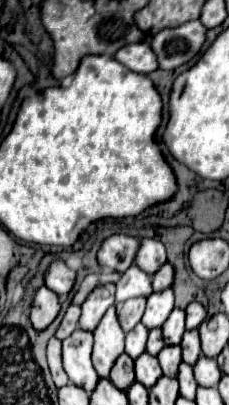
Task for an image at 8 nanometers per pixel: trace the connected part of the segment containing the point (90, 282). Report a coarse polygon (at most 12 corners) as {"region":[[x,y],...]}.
{"region":[[89,274],[75,292],[77,306],[85,302],[97,286],[113,282],[121,274]]}

